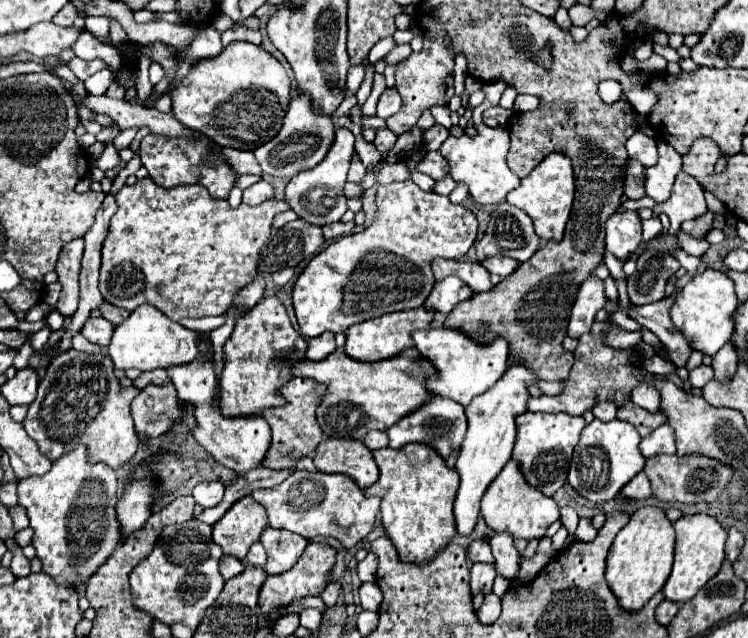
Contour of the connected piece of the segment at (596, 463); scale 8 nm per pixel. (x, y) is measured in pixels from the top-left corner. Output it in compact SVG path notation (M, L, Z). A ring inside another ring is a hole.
M594 418L580 434L580 442L574 448L572 468L568 474L568 484L584 498L592 502L614 500L616 494L626 486L638 472L642 472L646 458L640 454L640 434L638 430L624 420L602 422Z

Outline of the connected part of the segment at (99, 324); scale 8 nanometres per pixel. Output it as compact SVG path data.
M90 318L86 322L86 326L82 328L84 338L88 338L90 342L104 346L104 348L110 344L112 332L114 332L114 326L110 322L106 322L106 318Z

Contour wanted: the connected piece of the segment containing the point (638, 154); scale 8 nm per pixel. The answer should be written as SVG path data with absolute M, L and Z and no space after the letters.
M642 124L636 130L636 134L628 138L626 150L632 160L638 160L642 166L652 166L658 160L656 158L658 150L656 150L656 140L646 134L646 128L648 128L648 124Z

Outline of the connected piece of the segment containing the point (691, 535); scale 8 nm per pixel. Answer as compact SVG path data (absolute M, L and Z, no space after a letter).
M692 514L682 516L674 524L676 532L676 546L674 546L674 568L672 574L664 586L664 598L672 602L688 602L696 596L696 592L720 572L722 560L724 560L724 542L726 542L726 530L722 524L706 514Z

